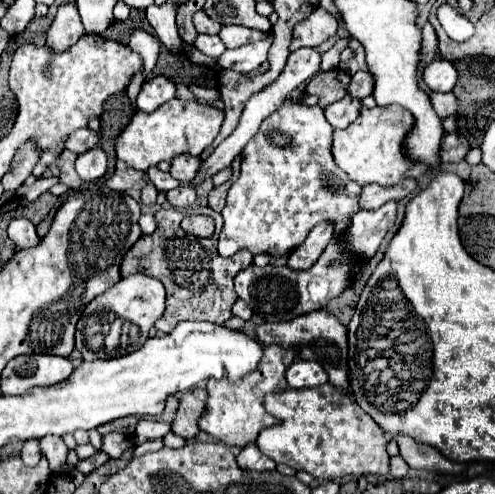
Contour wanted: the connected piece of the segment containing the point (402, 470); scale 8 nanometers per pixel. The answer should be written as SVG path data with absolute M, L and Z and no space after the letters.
M394 456L394 458L390 460L390 474L392 474L394 478L404 478L404 476L408 474L408 470L410 470L410 466L408 466L400 456Z

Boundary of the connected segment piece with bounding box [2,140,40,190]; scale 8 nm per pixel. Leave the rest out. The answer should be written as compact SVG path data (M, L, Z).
M34 140L24 142L24 146L16 152L16 156L12 160L10 172L2 178L4 190L18 190L24 184L24 180L32 174L32 168L36 166L38 160L40 160L40 154L36 150Z

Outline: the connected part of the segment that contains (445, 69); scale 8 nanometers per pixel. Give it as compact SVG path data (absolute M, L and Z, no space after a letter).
M436 60L426 66L424 82L432 92L450 92L456 86L458 72L448 60Z

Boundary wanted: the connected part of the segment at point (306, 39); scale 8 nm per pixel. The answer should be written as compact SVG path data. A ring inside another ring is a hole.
M316 8L306 20L296 24L290 50L302 46L320 46L326 38L334 36L336 30L338 30L338 20L324 8Z

